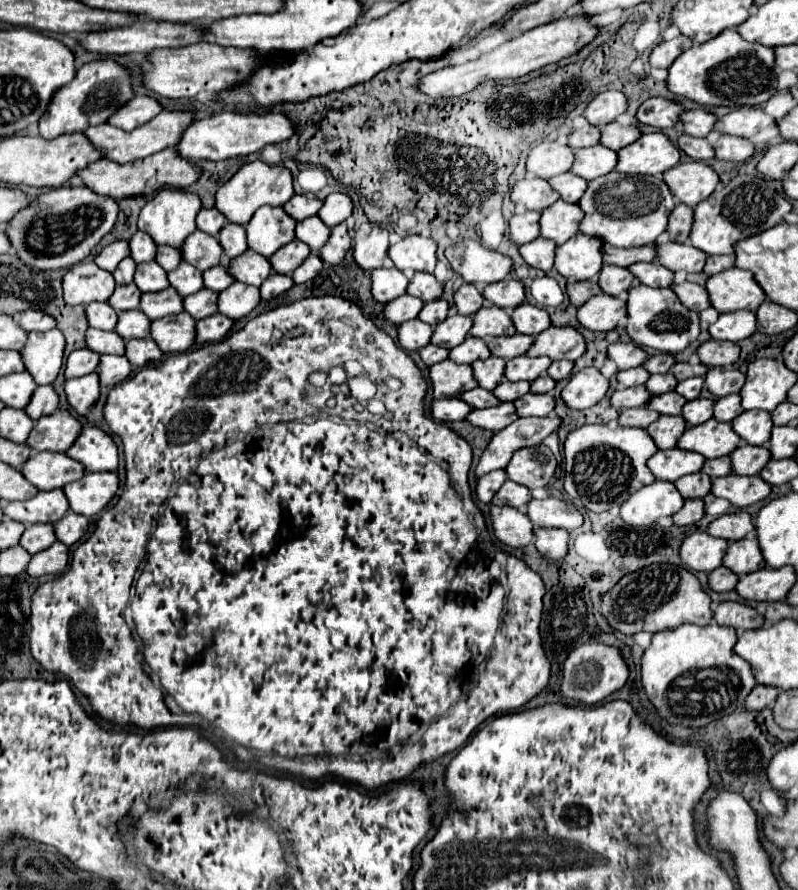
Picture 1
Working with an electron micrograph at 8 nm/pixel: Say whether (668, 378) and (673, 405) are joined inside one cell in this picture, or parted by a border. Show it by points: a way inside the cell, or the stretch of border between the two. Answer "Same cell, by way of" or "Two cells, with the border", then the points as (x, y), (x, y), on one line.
Two cells, with the border (652, 396), (662, 395), (663, 393), (668, 393), (669, 391), (675, 390)

